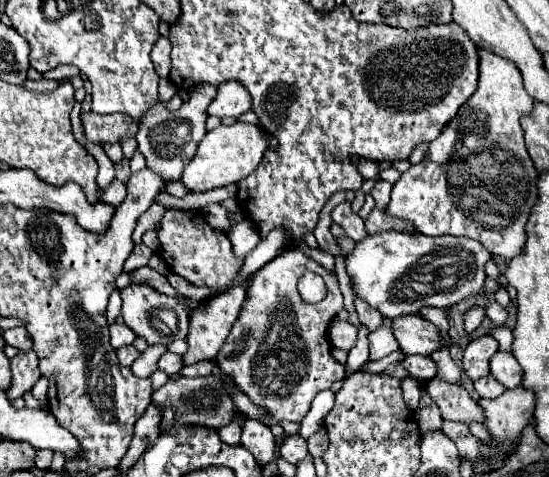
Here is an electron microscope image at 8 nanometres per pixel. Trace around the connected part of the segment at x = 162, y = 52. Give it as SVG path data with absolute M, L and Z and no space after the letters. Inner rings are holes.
M160 35L160 39L152 47L152 63L154 63L154 67L156 67L160 77L168 77L168 71L170 71L170 51L172 51L170 39Z

